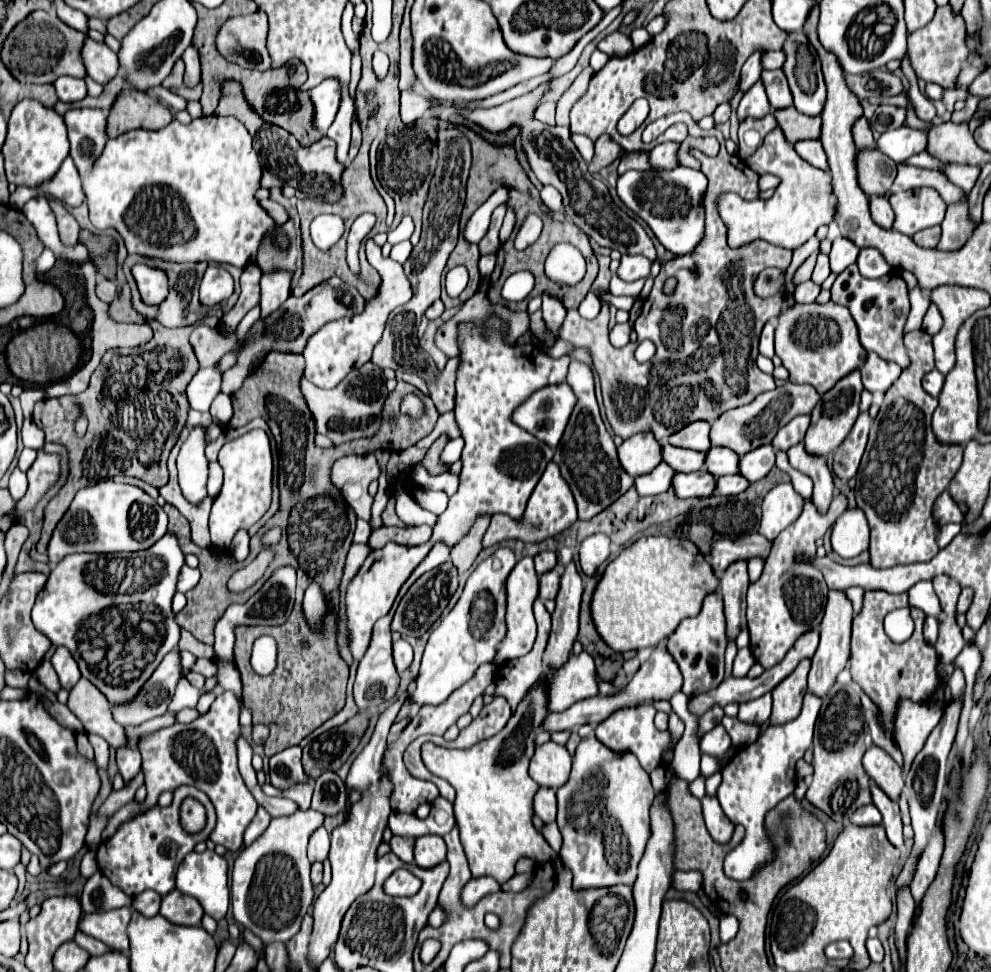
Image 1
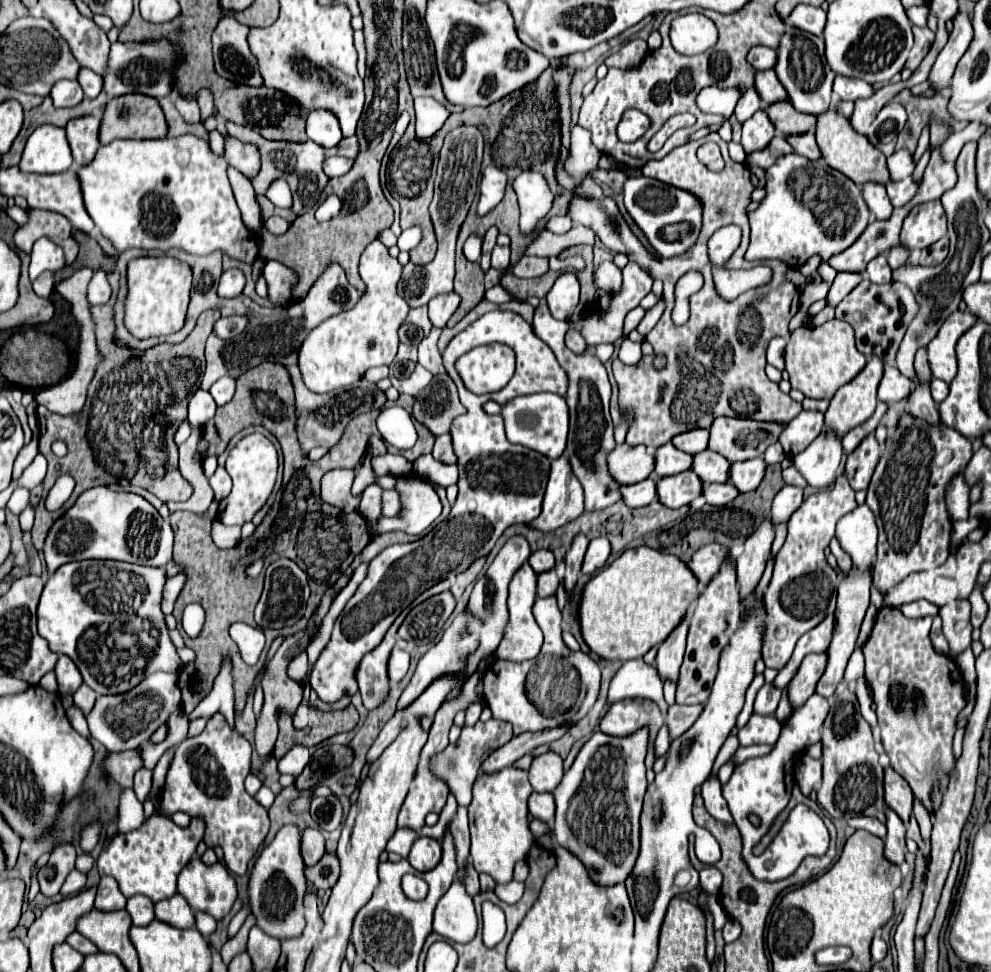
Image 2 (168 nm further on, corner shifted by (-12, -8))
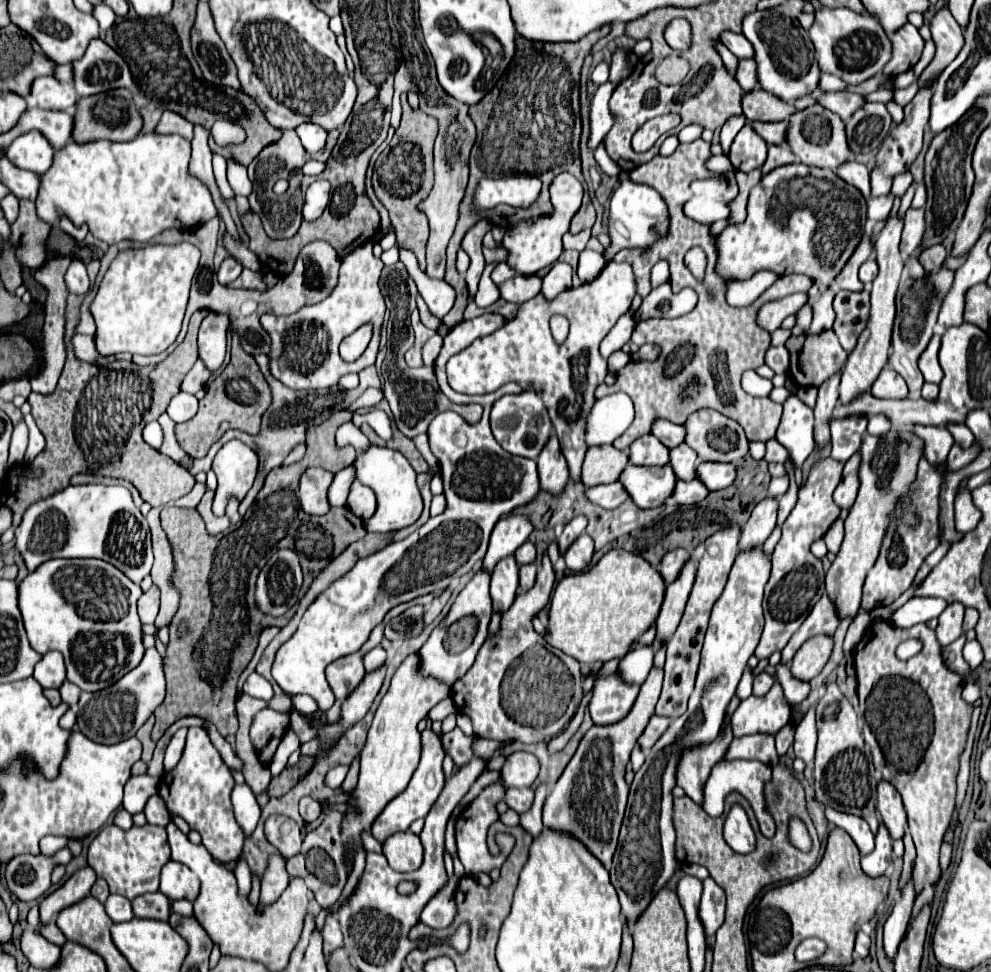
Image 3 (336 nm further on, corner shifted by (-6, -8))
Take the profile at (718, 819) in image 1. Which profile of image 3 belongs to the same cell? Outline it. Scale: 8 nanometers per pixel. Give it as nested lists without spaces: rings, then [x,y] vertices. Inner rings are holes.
[[[726,714],[718,740],[710,742],[708,746],[698,746],[698,750],[686,750],[688,754],[682,754],[682,762],[678,764],[678,786],[696,804],[702,802],[702,788],[710,776],[710,768],[724,758],[732,738],[730,716]]]

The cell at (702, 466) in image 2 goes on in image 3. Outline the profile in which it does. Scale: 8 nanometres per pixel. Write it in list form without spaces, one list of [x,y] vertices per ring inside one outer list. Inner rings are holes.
[[[682,444],[682,446],[676,446],[674,450],[670,450],[670,466],[680,480],[694,480],[698,464],[700,464],[700,460],[690,446]]]

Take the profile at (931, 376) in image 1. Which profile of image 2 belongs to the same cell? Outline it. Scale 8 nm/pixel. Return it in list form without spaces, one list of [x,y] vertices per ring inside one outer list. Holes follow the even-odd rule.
[[[934,378],[932,384],[930,384],[930,390],[932,390],[932,398],[934,398],[936,404],[940,404],[948,396],[948,384],[944,380]]]

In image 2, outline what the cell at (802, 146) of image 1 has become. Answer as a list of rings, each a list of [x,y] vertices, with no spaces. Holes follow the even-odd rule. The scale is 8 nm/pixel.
[[[806,132],[806,134],[800,134],[800,136],[788,136],[788,142],[792,144],[796,154],[806,156],[808,160],[820,160],[820,150],[816,146],[814,132]]]

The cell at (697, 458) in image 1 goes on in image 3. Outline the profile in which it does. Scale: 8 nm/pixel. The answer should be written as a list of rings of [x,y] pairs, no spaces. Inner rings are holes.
[[[652,434],[638,438],[628,448],[628,458],[632,464],[644,464],[644,466],[662,466],[668,464],[668,448],[660,444]]]

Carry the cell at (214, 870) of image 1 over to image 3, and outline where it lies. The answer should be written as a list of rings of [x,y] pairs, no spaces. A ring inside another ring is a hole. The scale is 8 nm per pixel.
[[[174,860],[166,862],[166,866],[162,868],[162,876],[160,876],[160,892],[166,894],[170,900],[194,900],[198,896],[200,890],[200,882],[198,878],[188,870],[188,866],[182,866]]]

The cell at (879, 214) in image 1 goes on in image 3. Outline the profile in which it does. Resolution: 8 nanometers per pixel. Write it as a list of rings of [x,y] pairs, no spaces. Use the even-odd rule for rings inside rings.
[[[850,160],[850,162],[844,162],[842,166],[838,166],[838,172],[836,172],[842,180],[846,180],[848,184],[856,186],[866,198],[870,196],[870,172],[864,164],[856,162],[856,160]]]

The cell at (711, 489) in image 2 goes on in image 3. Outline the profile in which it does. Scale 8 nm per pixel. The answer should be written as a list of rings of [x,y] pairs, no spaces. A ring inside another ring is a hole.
[[[678,480],[678,486],[674,486],[674,494],[672,498],[678,504],[698,504],[702,498],[706,498],[706,486],[702,486],[700,480],[690,480],[690,482],[682,482]]]

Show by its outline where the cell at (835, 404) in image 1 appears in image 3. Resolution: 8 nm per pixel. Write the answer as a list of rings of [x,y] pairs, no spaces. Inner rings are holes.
[[[892,214],[886,220],[886,226],[882,228],[882,232],[878,234],[878,238],[874,242],[874,252],[876,252],[876,262],[880,266],[880,272],[874,278],[872,288],[870,288],[870,322],[868,322],[866,330],[860,334],[858,344],[852,350],[852,354],[848,356],[844,372],[842,372],[842,382],[840,382],[840,402],[842,404],[848,404],[858,394],[870,390],[872,382],[878,378],[880,370],[884,368],[884,364],[888,360],[892,324],[894,324],[894,314],[896,314],[894,298],[896,298],[896,290],[898,290],[900,272],[902,272],[902,266],[904,266],[904,260],[902,260],[900,250],[898,250],[902,226],[904,226],[904,220],[898,214]]]

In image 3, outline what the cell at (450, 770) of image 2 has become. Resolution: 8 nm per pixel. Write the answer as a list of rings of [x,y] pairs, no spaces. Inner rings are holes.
[[[454,728],[452,732],[442,736],[444,742],[444,750],[454,758],[456,766],[464,766],[466,762],[472,760],[472,740],[476,736],[464,736],[464,732],[460,728]]]

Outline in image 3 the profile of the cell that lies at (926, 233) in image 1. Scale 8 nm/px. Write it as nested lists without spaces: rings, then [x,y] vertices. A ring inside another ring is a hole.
[[[942,244],[932,246],[932,248],[928,248],[928,250],[924,250],[924,252],[920,254],[920,264],[924,266],[926,272],[930,272],[930,270],[938,268],[938,266],[944,262],[946,254],[948,254],[948,252],[946,252],[946,248],[944,248]]]

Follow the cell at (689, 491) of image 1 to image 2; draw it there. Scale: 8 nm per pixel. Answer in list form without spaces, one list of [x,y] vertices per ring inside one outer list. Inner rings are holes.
[[[692,470],[658,480],[660,502],[664,502],[664,506],[668,508],[680,508],[690,504],[694,498],[702,496],[700,490],[702,490],[702,482],[700,478],[696,478],[696,474],[692,474]]]

